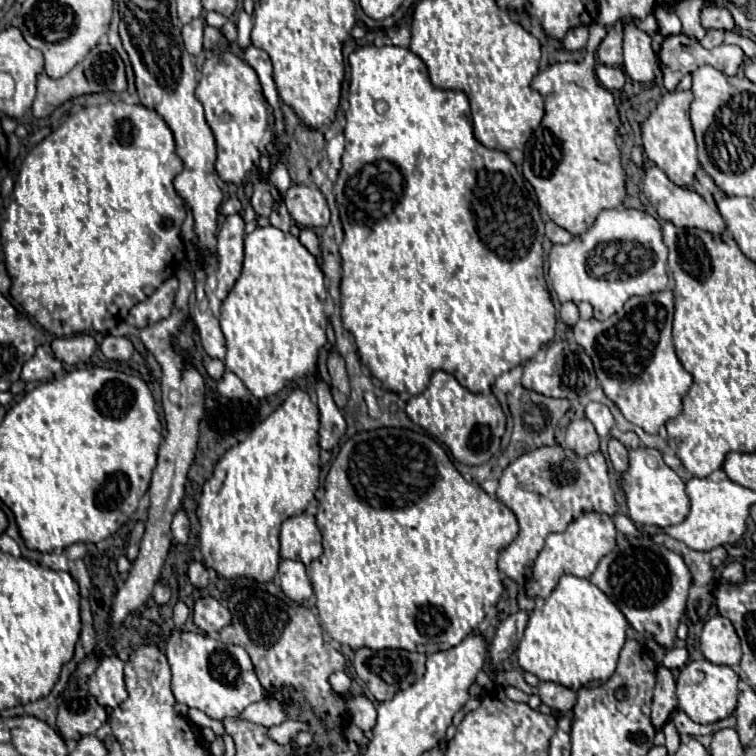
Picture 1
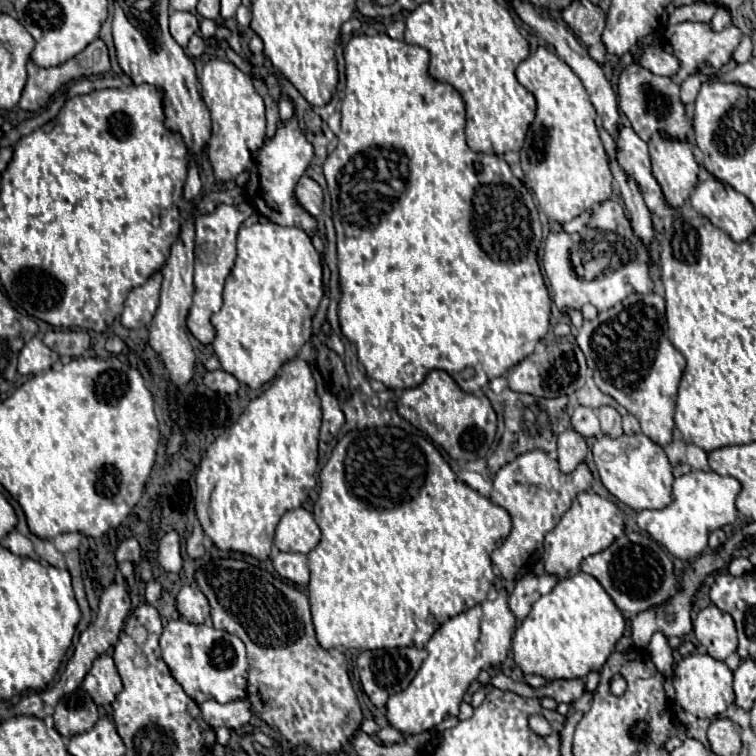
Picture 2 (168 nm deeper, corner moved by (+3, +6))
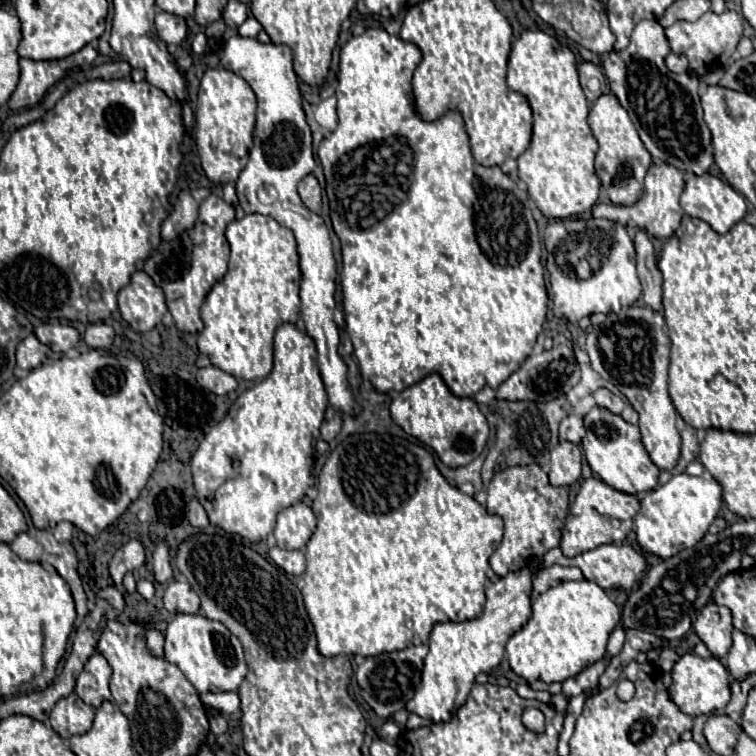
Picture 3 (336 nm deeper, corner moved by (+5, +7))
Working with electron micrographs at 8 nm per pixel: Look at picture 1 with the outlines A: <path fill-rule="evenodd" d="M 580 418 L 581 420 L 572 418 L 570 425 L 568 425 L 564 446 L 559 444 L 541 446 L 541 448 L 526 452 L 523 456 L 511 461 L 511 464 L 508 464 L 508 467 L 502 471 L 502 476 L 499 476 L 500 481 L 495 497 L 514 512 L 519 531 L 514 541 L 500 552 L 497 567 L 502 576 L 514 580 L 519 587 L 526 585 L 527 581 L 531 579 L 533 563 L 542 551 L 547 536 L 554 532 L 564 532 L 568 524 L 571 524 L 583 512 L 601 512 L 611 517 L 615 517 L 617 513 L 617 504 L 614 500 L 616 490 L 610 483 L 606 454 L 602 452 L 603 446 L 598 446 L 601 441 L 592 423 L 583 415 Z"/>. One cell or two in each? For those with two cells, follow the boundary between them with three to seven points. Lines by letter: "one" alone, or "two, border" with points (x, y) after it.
A: two, border (564, 446), (580, 456), (598, 450), (601, 451)

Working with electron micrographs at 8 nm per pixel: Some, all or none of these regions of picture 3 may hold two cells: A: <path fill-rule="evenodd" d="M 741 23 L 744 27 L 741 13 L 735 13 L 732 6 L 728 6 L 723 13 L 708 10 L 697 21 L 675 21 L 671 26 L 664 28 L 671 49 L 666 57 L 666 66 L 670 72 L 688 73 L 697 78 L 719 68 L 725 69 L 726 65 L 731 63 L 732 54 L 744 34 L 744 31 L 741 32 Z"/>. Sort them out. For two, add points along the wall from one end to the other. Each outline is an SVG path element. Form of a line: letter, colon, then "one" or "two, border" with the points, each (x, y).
A: two, border (671, 52), (676, 52), (686, 59), (688, 63), (687, 72)

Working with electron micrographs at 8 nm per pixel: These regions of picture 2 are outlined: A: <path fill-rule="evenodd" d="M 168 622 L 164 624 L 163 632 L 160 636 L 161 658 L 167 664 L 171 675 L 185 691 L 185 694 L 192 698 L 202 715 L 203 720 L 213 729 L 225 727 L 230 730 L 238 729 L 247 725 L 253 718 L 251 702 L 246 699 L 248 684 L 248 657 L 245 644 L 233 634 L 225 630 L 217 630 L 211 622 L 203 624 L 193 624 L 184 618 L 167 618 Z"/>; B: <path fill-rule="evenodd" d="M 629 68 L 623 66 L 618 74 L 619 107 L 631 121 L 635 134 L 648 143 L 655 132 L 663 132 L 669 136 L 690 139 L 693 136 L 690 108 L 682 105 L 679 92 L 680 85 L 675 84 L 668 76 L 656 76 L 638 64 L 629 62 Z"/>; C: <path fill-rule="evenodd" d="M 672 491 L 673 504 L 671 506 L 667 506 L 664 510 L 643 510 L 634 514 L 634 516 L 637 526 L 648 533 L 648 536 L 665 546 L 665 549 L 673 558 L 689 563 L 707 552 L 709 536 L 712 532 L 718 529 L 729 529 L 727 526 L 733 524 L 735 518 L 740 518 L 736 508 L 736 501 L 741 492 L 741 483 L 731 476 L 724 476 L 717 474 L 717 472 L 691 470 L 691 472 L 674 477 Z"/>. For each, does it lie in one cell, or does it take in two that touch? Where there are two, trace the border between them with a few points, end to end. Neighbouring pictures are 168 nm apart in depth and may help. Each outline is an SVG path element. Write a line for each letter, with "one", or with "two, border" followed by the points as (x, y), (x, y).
A: two, border (245, 699), (237, 699), (227, 703), (206, 700), (199, 705)
B: one
C: one

